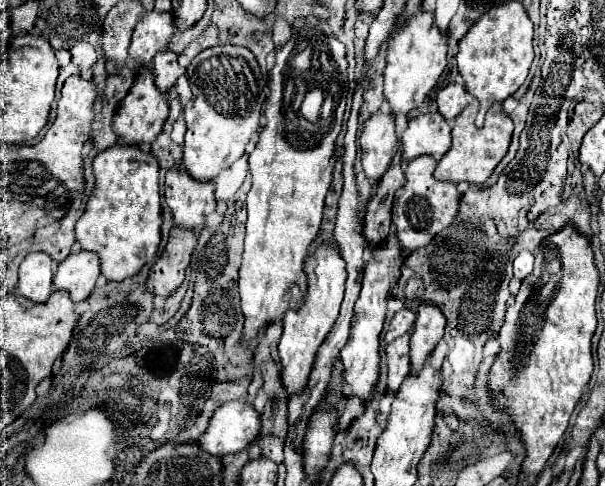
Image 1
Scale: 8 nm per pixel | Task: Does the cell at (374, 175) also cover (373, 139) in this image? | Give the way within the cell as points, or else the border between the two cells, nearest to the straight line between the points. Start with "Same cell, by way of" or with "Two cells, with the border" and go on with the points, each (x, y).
Same cell, by way of (379, 153)

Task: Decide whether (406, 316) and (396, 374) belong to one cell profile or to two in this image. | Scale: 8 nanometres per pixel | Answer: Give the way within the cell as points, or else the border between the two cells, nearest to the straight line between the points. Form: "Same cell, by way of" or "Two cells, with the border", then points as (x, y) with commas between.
Two cells, with the border (388, 344), (391, 343), (391, 341), (394, 341), (397, 337), (400, 337), (401, 335), (411, 333)

